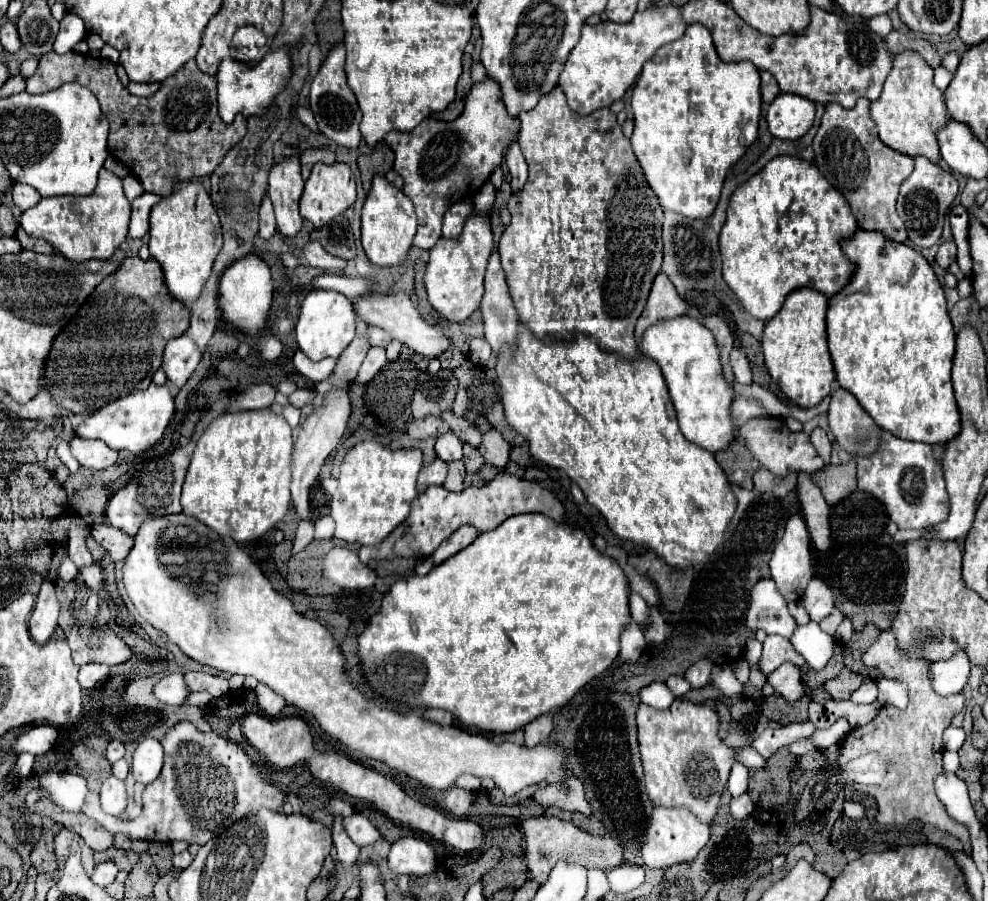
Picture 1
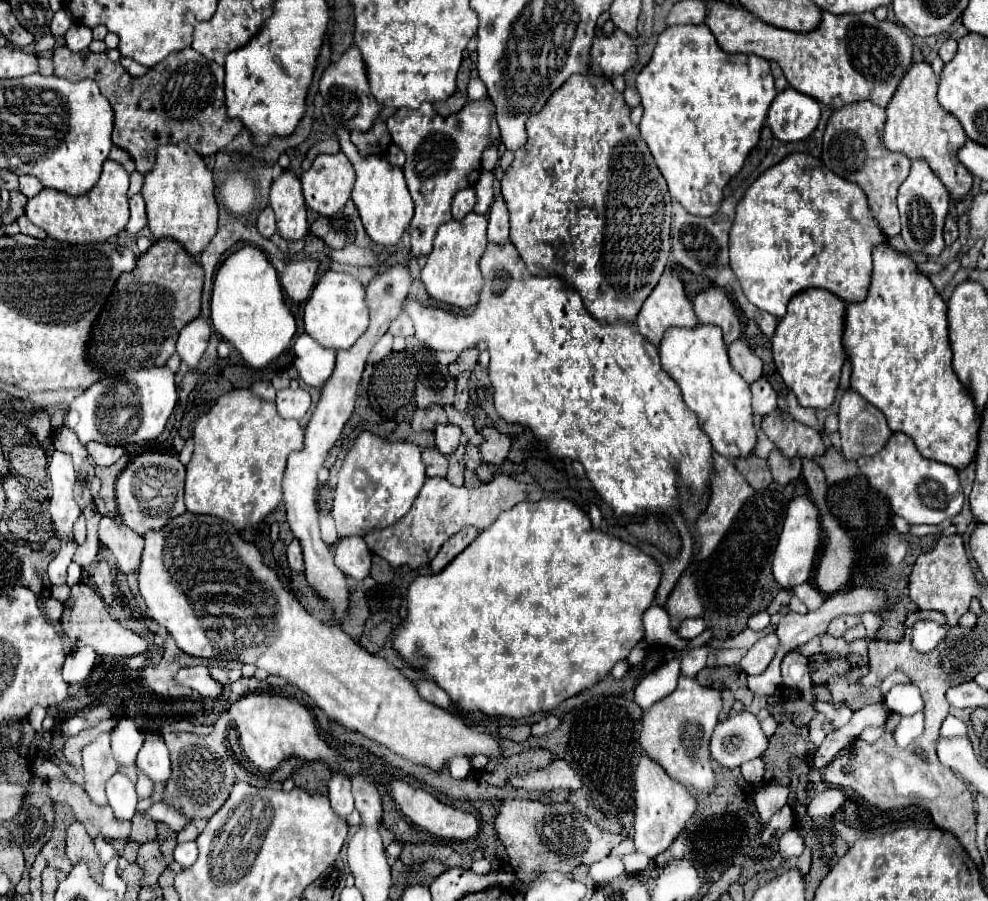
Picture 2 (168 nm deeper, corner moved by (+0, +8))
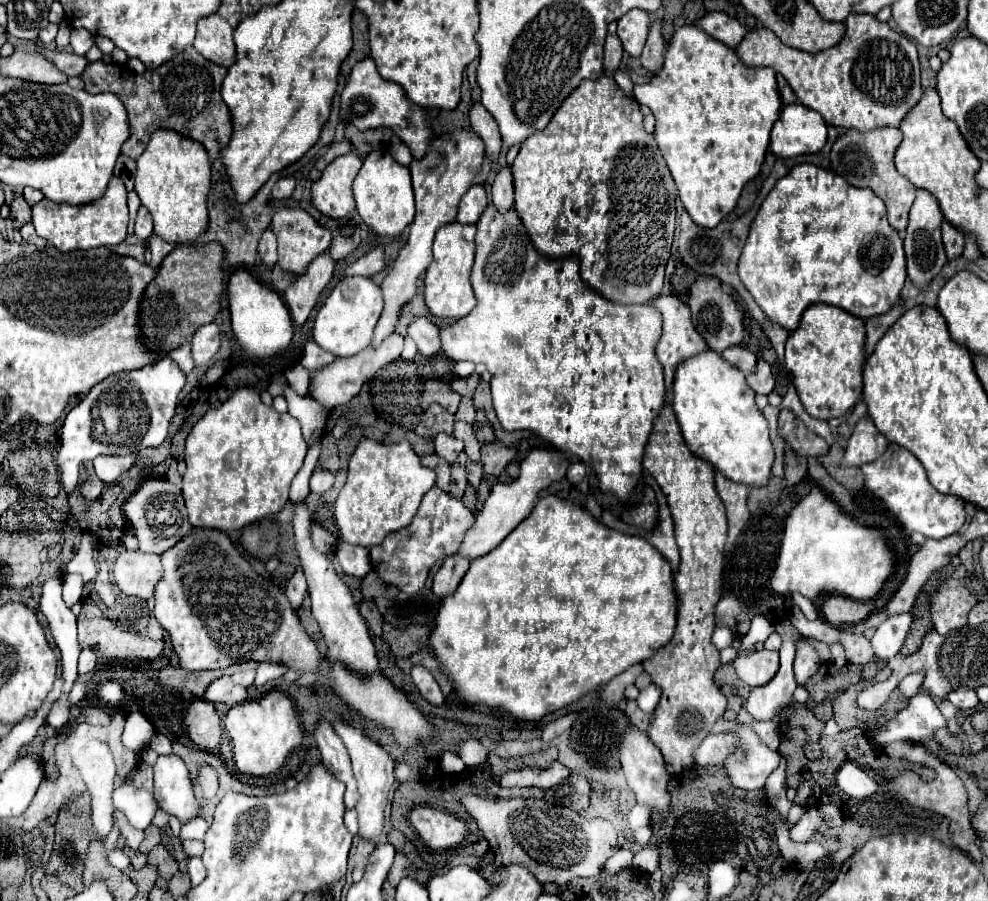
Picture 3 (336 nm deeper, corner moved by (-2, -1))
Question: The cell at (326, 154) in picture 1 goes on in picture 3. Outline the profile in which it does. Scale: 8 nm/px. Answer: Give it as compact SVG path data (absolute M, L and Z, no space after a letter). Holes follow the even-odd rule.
M342 140L342 142L334 142L330 148L328 148L328 152L316 162L316 166L312 168L312 172L310 172L310 178L316 182L316 178L320 178L322 176L322 172L324 172L324 168L334 160L334 158L338 158L340 154L344 154L344 152L348 152L352 148L352 144L350 144L350 140Z

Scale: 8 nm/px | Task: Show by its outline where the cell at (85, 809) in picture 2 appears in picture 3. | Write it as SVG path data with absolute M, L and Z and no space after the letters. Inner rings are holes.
M114 812L114 822L120 826L120 834L124 836L126 846L130 846L132 850L138 850L140 842L144 840L144 832L138 830L138 828L134 828L134 826L126 820L126 816L124 816L122 812Z

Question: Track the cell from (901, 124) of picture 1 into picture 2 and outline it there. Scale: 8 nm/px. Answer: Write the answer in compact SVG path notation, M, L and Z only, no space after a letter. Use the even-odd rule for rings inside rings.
M914 61L902 75L902 81L898 83L886 107L882 143L886 145L886 149L900 151L910 159L924 157L928 165L934 169L934 173L940 177L940 181L948 187L950 195L960 199L972 187L972 175L956 159L956 151L966 141L966 133L962 125L958 125L958 119L940 107L936 99L936 89L938 89L938 77L934 75L930 63Z

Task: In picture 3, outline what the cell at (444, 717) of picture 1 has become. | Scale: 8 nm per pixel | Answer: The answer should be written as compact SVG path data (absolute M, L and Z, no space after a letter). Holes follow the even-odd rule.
M416 664L416 666L412 666L412 670L410 670L410 678L412 678L414 686L418 688L418 692L420 692L430 704L434 704L434 706L442 706L442 704L444 704L444 696L442 696L442 692L440 692L440 686L438 686L438 682L434 680L434 676L430 674L430 670L426 670L424 666Z

